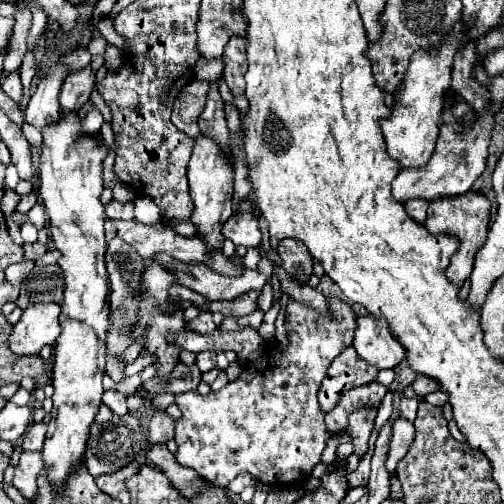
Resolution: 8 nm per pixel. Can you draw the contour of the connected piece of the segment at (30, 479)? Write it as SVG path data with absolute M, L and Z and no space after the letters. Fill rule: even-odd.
M22 452L20 462L14 470L14 486L28 498L32 500L36 494L36 478L38 472L44 468L42 454L40 452Z

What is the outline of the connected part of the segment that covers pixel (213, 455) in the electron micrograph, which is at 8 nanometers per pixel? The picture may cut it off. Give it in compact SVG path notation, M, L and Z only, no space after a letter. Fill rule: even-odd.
M328 298L326 302L328 312L318 312L312 306L290 300L284 314L288 346L278 344L274 348L268 348L218 394L210 392L206 396L200 396L194 390L176 396L176 404L182 410L182 420L176 422L178 464L196 470L198 476L222 488L226 488L228 482L232 482L238 474L250 474L268 486L298 486L310 476L312 468L322 460L322 450L326 448L328 438L334 436L330 430L326 430L324 412L318 404L318 390L330 362L342 352L342 348L352 344L356 330L356 312L350 304L338 298Z

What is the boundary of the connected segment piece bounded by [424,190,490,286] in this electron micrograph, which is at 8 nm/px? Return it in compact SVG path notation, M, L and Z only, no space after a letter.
M468 190L468 192L458 194L458 196L440 196L440 198L430 202L428 218L424 222L428 232L430 234L446 232L446 234L454 234L454 236L460 238L460 248L452 256L452 262L448 266L448 278L454 284L462 286L464 280L470 276L472 266L474 266L474 256L486 242L488 224L490 224L490 200L482 192L478 192L478 190Z

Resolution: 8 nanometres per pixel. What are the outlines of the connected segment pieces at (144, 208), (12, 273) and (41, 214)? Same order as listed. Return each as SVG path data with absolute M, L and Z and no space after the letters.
M140 196L140 198L136 198L134 204L136 204L136 212L134 212L136 220L140 220L144 224L154 224L160 220L160 208L154 204L152 198Z
M24 260L20 264L12 264L6 268L6 278L12 286L20 286L26 280L26 276L32 272L32 268L34 268L34 260Z
M35 204L27 213L27 215L30 221L34 224L34 226L38 230L41 230L45 227L46 224L45 211L41 205Z

